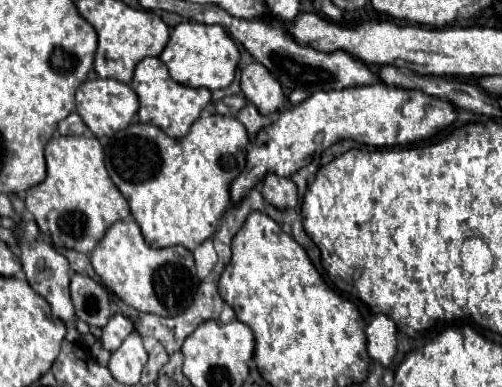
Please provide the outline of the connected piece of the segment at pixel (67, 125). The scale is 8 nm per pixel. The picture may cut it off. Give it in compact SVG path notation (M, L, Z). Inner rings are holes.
M72 112L62 122L58 122L58 132L60 134L70 134L70 136L80 136L80 134L86 132L86 124L82 122L82 118L76 112Z

